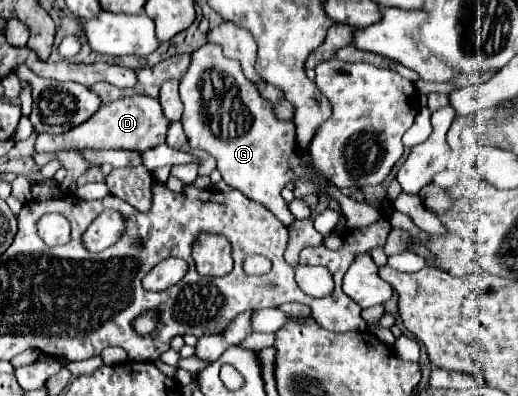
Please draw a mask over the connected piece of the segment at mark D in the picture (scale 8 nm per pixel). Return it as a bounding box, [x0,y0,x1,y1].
[35,95,169,153]

